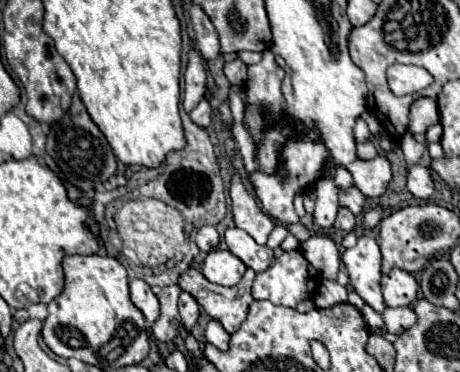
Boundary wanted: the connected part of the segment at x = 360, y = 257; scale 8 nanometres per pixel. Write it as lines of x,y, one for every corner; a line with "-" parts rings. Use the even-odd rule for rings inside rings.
361,237
353,247
353,253
343,253
343,265
347,265
347,273
351,285
359,293
359,297
369,303
377,313
383,313
383,297
381,297
381,251
375,237

